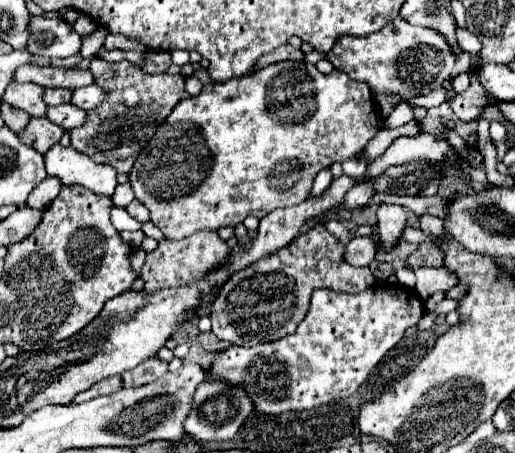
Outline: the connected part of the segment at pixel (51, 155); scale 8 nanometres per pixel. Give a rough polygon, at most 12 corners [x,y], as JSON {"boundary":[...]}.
{"boundary":[[71,146],[45,154],[47,174],[113,196],[117,172]]}

